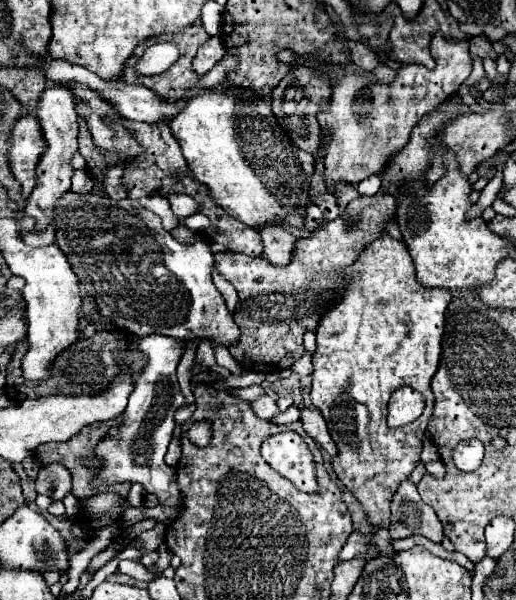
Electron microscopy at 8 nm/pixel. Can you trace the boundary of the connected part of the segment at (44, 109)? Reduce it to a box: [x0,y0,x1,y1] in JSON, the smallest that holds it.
[25,86,79,232]

